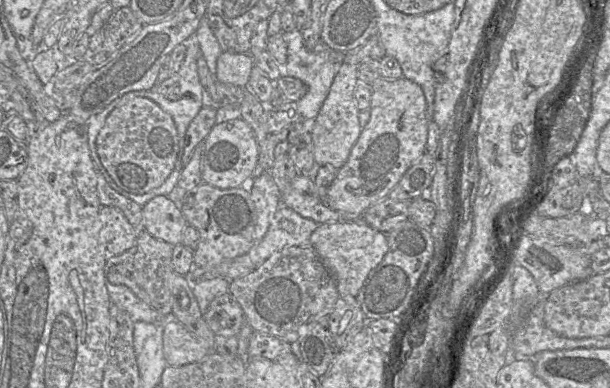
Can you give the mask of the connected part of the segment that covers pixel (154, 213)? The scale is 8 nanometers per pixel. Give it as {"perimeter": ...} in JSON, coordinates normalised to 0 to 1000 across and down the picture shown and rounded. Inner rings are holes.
{"perimeter":[[[259,503],[233,534],[238,595],[277,626],[297,629],[308,575],[290,526],[274,505]]]}

